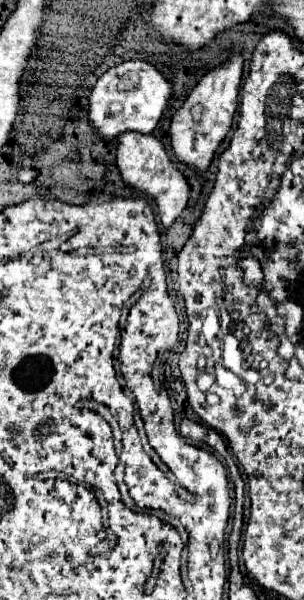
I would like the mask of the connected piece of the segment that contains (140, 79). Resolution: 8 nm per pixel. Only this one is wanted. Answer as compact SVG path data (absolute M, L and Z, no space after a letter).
M126 60L122 64L116 64L98 78L88 98L90 130L104 142L114 140L118 134L128 130L150 134L156 128L170 96L172 96L172 84L152 64L144 60Z

